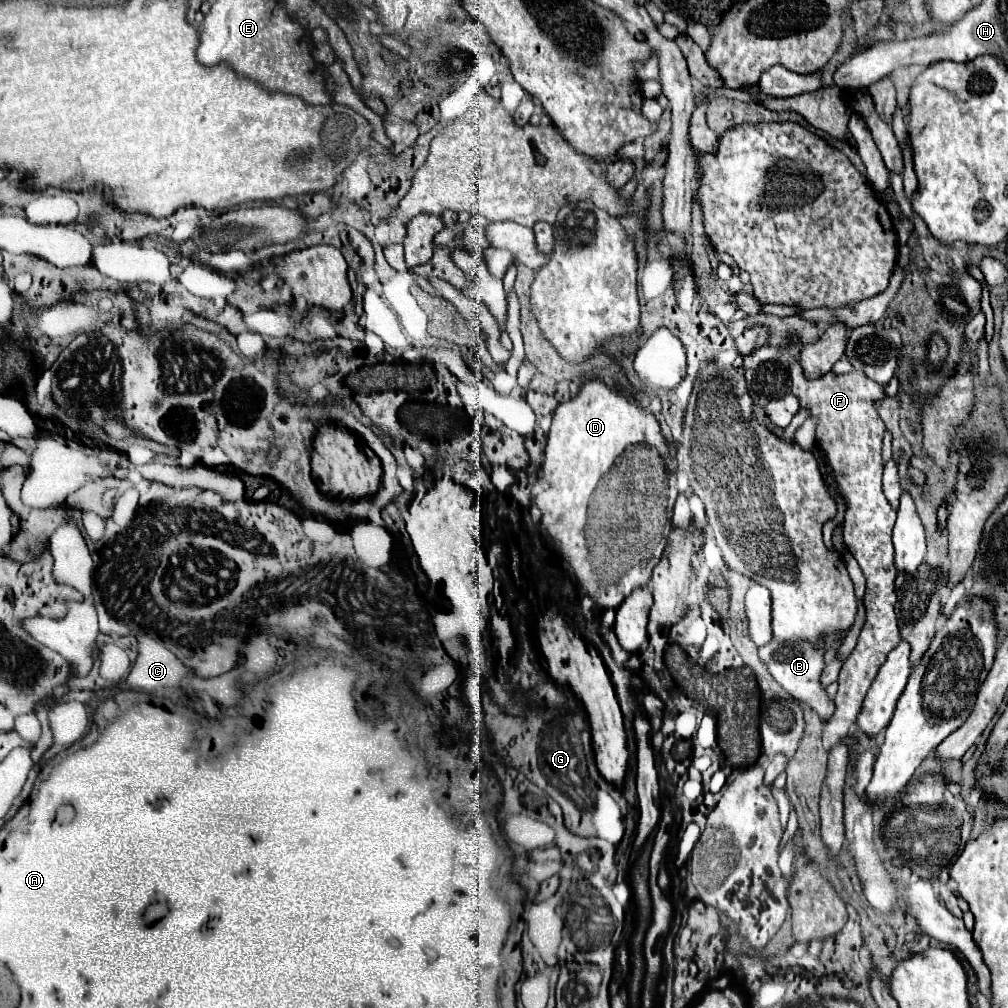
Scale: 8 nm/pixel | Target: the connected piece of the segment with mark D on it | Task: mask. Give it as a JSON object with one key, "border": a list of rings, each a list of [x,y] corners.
{"border":[[[600,380],[586,382],[574,400],[558,404],[552,418],[544,462],[540,468],[540,476],[548,482],[548,488],[534,498],[530,516],[534,522],[538,522],[540,532],[554,542],[570,580],[582,594],[596,600],[600,610],[616,610],[618,604],[622,604],[622,600],[634,592],[634,588],[648,584],[654,566],[662,556],[662,542],[657,544],[657,540],[650,540],[652,544],[640,546],[636,552],[618,552],[618,564],[612,572],[614,578],[608,578],[608,584],[602,584],[588,560],[584,538],[588,500],[596,490],[596,484],[602,480],[602,476],[606,476],[606,472],[610,472],[610,468],[614,468],[626,448],[642,444],[654,450],[668,448],[654,414],[642,410],[636,400],[626,398],[622,392],[606,386]]]}

